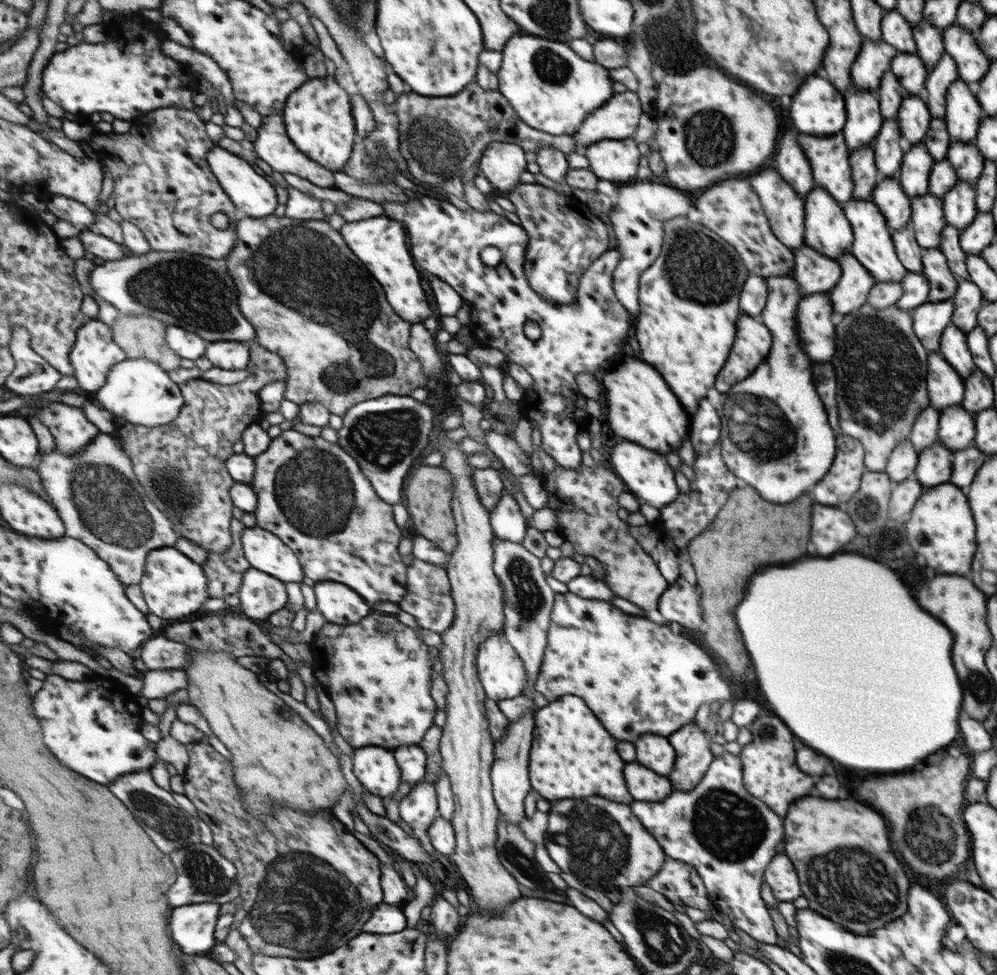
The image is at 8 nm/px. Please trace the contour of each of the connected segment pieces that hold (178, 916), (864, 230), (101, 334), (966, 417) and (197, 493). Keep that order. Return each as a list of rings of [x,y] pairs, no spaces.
[[[215,901],[175,907],[171,915],[171,930],[172,935],[175,936],[175,942],[180,944],[183,952],[192,955],[211,954],[213,946],[218,944],[216,929],[220,914],[222,914],[222,904]]]
[[[849,199],[842,204],[845,218],[849,221],[852,230],[851,256],[869,272],[874,283],[897,282],[900,283],[905,276],[905,268],[899,263],[895,255],[891,230],[887,220],[880,212],[878,206],[871,200]]]
[[[98,319],[87,320],[78,331],[78,338],[70,357],[76,370],[75,376],[78,378],[79,388],[88,391],[91,396],[107,384],[110,370],[116,364],[128,359],[127,353],[114,342],[112,327]]]
[[[953,405],[940,410],[938,441],[951,452],[972,444],[975,434],[974,415],[961,405]]]
[[[255,340],[249,343],[251,347],[252,376],[243,382],[225,385],[213,383],[203,378],[189,379],[179,383],[185,396],[185,404],[178,418],[169,424],[151,428],[136,425],[126,421],[117,433],[123,438],[122,447],[131,457],[134,464],[134,473],[141,481],[141,487],[148,490],[154,504],[166,513],[167,518],[174,524],[180,537],[187,538],[206,548],[209,553],[223,554],[233,545],[232,520],[235,503],[231,494],[234,484],[239,484],[231,476],[227,468],[227,461],[235,454],[233,446],[242,440],[246,430],[253,424],[253,420],[261,414],[261,398],[257,390],[263,390],[267,384],[276,380],[288,380],[288,368],[284,358],[277,353],[268,351]]]

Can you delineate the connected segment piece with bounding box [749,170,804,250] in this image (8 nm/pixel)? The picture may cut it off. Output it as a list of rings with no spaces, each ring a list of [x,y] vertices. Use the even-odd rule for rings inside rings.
[[[763,170],[749,180],[772,233],[791,250],[803,242],[803,200],[775,170]]]

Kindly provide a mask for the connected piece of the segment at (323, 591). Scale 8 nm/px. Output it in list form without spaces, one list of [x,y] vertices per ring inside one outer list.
[[[334,580],[316,582],[315,590],[317,610],[323,614],[326,622],[348,625],[361,622],[371,614],[373,606],[348,584]]]

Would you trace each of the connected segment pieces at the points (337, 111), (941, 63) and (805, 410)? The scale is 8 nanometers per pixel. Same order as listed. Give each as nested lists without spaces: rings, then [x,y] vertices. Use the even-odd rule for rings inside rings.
[[[310,78],[290,96],[283,112],[289,138],[297,145],[297,148],[315,162],[332,170],[333,173],[343,171],[346,164],[350,162],[350,156],[354,154],[354,144],[359,138],[351,100],[352,98],[349,98],[349,94],[339,86],[335,78]]]
[[[949,54],[941,58],[927,70],[924,80],[924,103],[930,110],[932,118],[943,119],[946,110],[946,92],[958,78],[958,66]]]
[[[790,275],[764,278],[767,286],[766,303],[760,312],[760,320],[770,330],[773,336],[773,346],[766,359],[759,363],[755,372],[735,384],[735,388],[727,390],[725,394],[713,394],[711,404],[715,404],[718,416],[721,418],[719,437],[720,457],[723,459],[729,472],[739,479],[741,485],[753,486],[757,492],[763,492],[767,500],[785,504],[797,498],[799,494],[807,492],[817,480],[830,468],[834,460],[835,434],[831,432],[825,416],[825,408],[815,392],[813,386],[812,364],[804,350],[798,345],[800,338],[794,322],[797,303],[802,299],[797,282]]]

